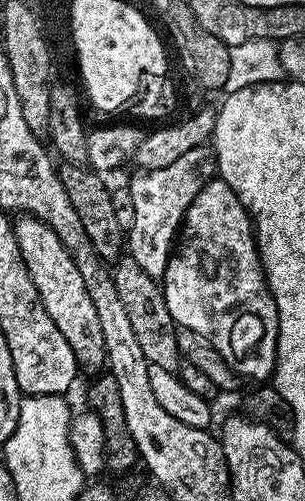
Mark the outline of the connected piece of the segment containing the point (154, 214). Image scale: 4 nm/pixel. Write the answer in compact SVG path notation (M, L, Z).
M203 145L190 148L190 152L178 156L178 160L174 160L174 164L166 164L166 168L145 170L137 173L137 178L129 179L128 185L136 215L132 228L126 234L126 250L129 257L136 260L147 275L157 280L163 277L177 234L183 225L185 212L190 208L190 204L194 204L194 196L198 196L198 192L202 192L202 188L217 177L217 174L215 153L207 145Z

